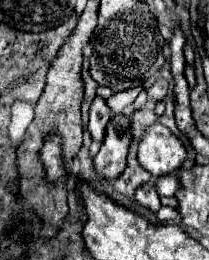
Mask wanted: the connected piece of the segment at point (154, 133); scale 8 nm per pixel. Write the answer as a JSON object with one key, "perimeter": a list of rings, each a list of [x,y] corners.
{"perimeter":[[[153,124],[145,130],[139,144],[139,164],[153,176],[167,176],[181,168],[187,152],[181,140],[163,124]]]}

